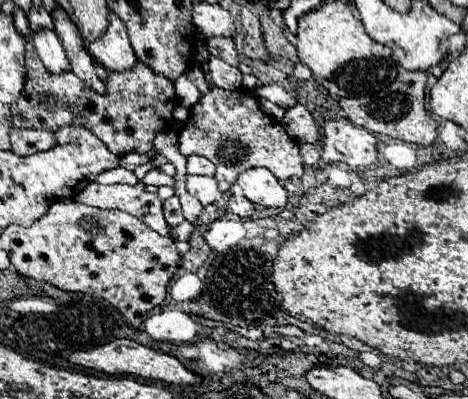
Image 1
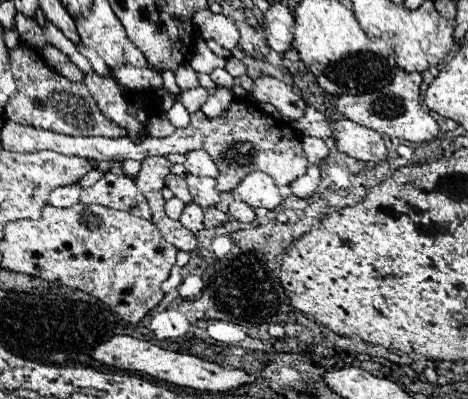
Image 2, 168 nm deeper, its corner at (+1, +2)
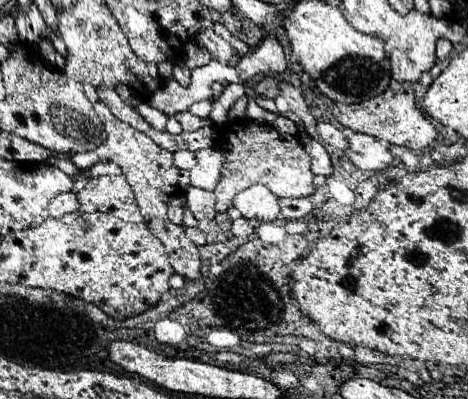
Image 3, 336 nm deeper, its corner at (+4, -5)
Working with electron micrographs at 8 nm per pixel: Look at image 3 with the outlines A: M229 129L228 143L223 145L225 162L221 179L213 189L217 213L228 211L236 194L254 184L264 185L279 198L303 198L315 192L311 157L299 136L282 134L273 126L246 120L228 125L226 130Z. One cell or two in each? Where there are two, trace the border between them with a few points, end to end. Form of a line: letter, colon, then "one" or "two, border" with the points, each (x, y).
A: one

